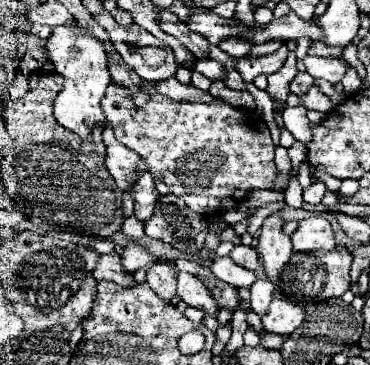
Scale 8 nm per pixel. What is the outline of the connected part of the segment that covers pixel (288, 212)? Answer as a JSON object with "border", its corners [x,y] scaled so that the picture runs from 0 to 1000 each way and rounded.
{"border":[[[770,556],[757,592],[768,600],[770,608],[792,603],[811,605],[816,597],[838,592],[838,584],[827,589],[827,578],[822,573],[795,573]]]}

